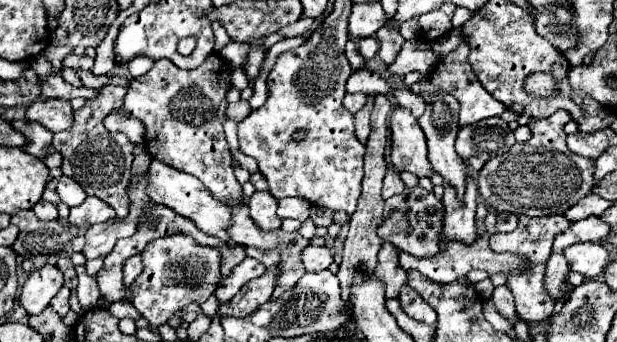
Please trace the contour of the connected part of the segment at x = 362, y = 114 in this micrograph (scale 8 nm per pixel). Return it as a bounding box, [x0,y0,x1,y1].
[353,97,373,145]

